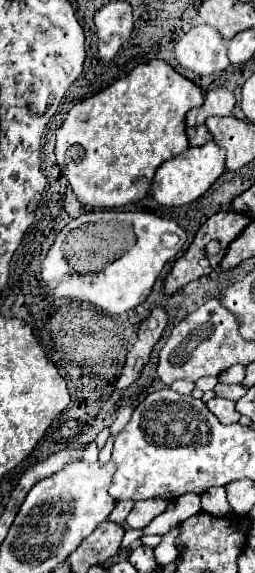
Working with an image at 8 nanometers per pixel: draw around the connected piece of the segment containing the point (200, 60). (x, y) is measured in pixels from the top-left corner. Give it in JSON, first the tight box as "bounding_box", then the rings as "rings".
{"bounding_box":[175,25,229,75],"rings":[[[197,25],[189,29],[177,41],[175,57],[179,65],[191,69],[197,75],[211,75],[215,71],[227,69],[229,65],[225,41],[219,35],[219,31],[211,25]]]}

